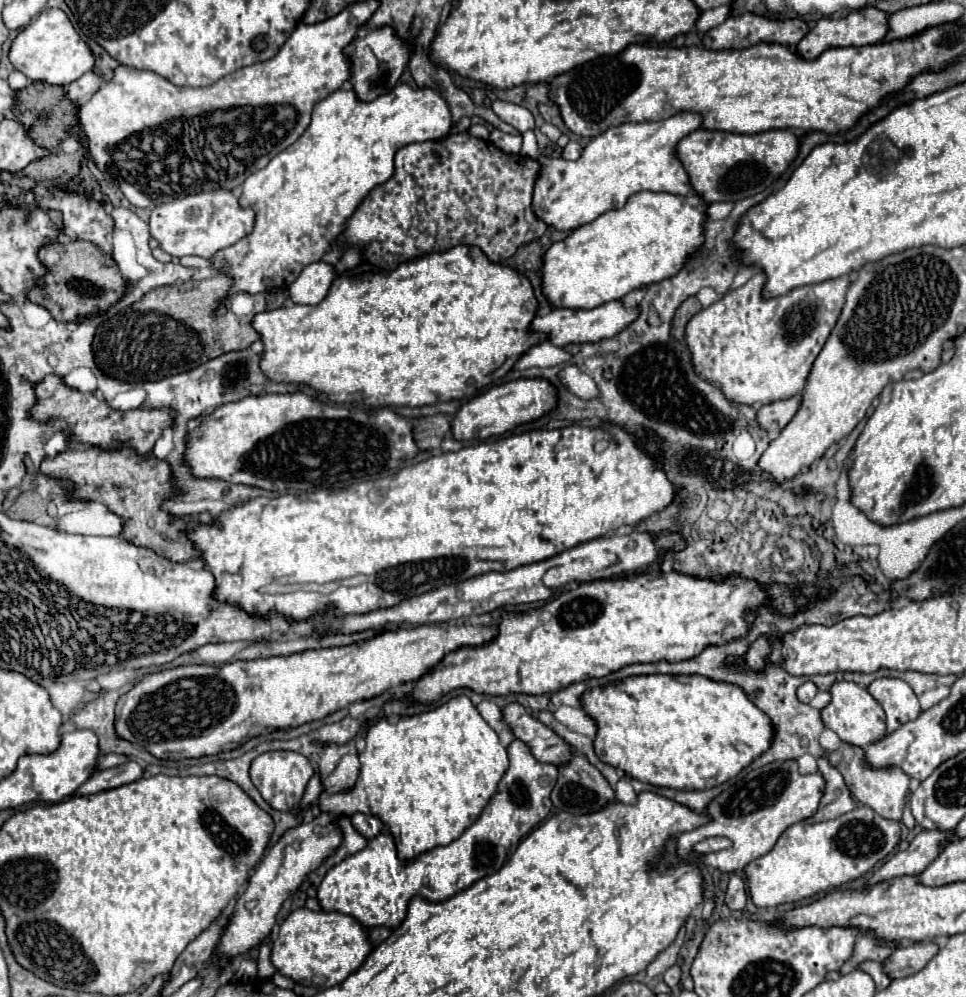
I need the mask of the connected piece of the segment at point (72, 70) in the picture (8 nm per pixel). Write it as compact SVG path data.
M44 9L40 15L36 15L12 39L8 59L30 81L44 81L50 85L64 85L64 87L94 67L92 51L74 31L70 19L62 9Z

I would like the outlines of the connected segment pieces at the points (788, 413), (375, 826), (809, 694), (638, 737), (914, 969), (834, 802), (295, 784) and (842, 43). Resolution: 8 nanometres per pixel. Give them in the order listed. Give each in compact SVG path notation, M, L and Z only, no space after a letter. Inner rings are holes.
M800 395L762 405L756 413L756 421L764 431L768 431L770 439L773 440L794 417L794 413L798 411L798 405L800 405Z
M354 813L350 817L354 829L366 837L366 839L374 839L380 831L382 831L382 821L378 821L378 817L374 815L364 815L364 813Z
M806 681L804 685L798 687L798 699L802 703L810 703L814 699L814 695L816 695L816 685L812 681Z
M626 677L606 687L590 689L590 693L582 697L582 703L586 713L598 721L598 737L594 739L598 757L612 767L622 769L626 775L658 787L684 791L712 789L736 777L744 767L760 757L772 745L774 737L770 717L766 717L766 713L762 713L746 693L738 689L738 685L716 683L706 677Z
M908 943L904 947L894 949L890 957L882 961L882 967L890 979L908 977L918 973L936 953L938 953L936 943Z
M826 757L818 759L818 771L826 781L826 789L824 789L824 795L820 799L816 813L812 817L804 819L804 823L820 823L820 821L836 819L838 815L848 813L850 809L856 807L856 801L850 797L850 791L844 783L842 775L838 773L838 769L828 765Z
M268 751L258 755L250 765L250 779L256 785L256 789L262 793L262 797L272 805L273 809L285 811L292 805L298 805L302 801L302 795L306 791L306 785L312 777L312 765L310 761L296 753L296 751Z
M864 7L860 11L852 11L848 17L840 17L840 19L828 19L828 17L822 17L816 27L812 27L806 37L796 45L796 53L806 59L806 61L812 61L816 57L820 57L826 49L830 47L864 47L864 45L876 45L878 41L884 39L888 31L888 15L880 9L874 9L874 7Z

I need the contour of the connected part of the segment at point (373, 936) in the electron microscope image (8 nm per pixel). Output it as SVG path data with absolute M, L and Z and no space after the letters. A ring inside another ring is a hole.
M374 927L374 929L368 931L368 939L370 939L372 945L380 945L390 933L392 933L392 931L386 929L386 927Z

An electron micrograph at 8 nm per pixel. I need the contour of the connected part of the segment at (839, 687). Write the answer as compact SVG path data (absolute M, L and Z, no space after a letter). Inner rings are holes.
M840 681L834 683L832 689L832 701L826 709L822 709L822 721L828 729L832 729L844 743L856 745L856 747L866 747L870 743L880 741L886 735L886 721L884 721L884 709L880 707L880 703L868 693L868 689L856 685L856 683L848 683L848 681Z

